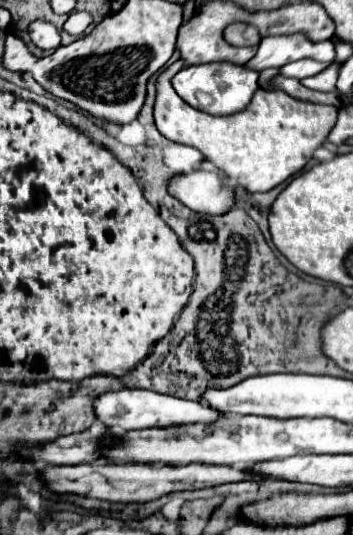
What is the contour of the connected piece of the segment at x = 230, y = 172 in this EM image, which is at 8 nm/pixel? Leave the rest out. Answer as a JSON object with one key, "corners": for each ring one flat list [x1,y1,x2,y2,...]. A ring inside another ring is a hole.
{"corners":[[177,60,157,80,157,130,173,142,197,148,207,162,229,178,235,178,247,192,267,192,297,174,309,162,315,148,327,140,327,134,337,122,335,106,305,104,285,92,265,92,261,88,255,92,249,106,237,114,221,118,203,114,177,98,177,92,171,86,171,78,183,66,183,61]]}

